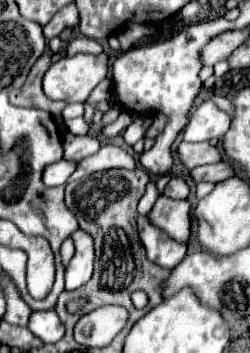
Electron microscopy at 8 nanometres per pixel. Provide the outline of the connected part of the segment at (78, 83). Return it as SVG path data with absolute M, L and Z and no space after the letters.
M105 53L61 57L43 77L45 95L67 103L83 103L93 87L107 77L107 61Z

